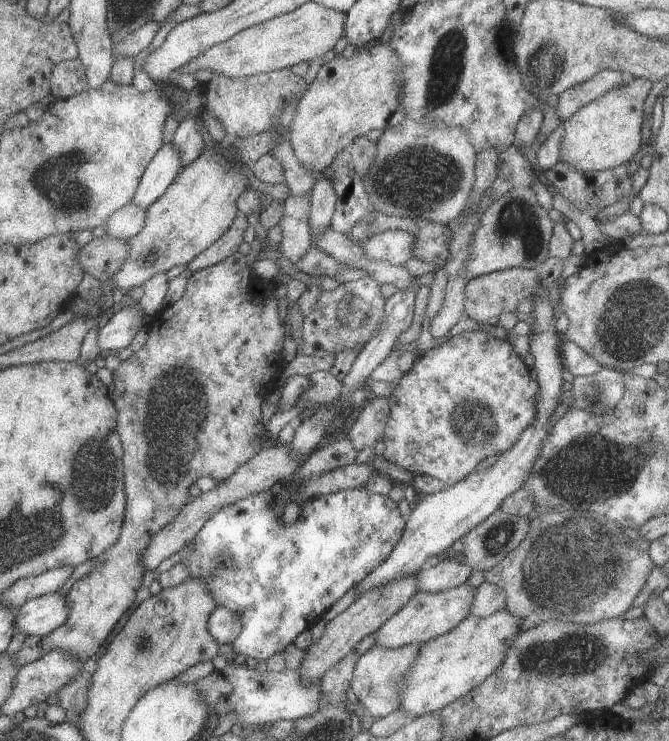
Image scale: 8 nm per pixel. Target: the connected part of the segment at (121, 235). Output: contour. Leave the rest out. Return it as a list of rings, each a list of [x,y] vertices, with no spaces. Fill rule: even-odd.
[[[132,202],[120,207],[105,224],[106,235],[117,239],[131,239],[137,235],[147,221],[147,209]]]

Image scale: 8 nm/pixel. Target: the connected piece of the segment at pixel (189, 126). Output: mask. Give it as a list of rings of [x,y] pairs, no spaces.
[[[185,115],[185,119],[177,127],[172,144],[181,154],[182,167],[196,160],[206,146],[199,118]]]

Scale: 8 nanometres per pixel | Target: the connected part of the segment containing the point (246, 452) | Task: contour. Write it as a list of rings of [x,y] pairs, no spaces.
[[[236,251],[232,256],[221,260],[218,264],[200,269],[190,273],[187,280],[186,290],[183,297],[173,304],[166,304],[160,312],[154,313],[154,316],[148,320],[145,346],[138,352],[133,353],[130,358],[123,360],[117,369],[113,371],[113,384],[108,385],[110,398],[116,405],[117,431],[124,447],[123,465],[125,469],[125,493],[127,498],[126,512],[121,530],[120,538],[109,548],[98,563],[92,567],[89,574],[82,576],[74,582],[70,592],[67,594],[71,611],[66,622],[51,632],[49,635],[41,638],[38,646],[42,647],[45,652],[52,649],[64,649],[70,654],[80,657],[82,660],[89,659],[90,656],[96,656],[96,652],[102,648],[102,644],[108,640],[120,618],[134,606],[136,602],[136,590],[142,586],[142,578],[147,568],[143,565],[143,552],[149,547],[151,538],[170,521],[173,521],[180,511],[193,499],[190,496],[190,486],[196,484],[200,477],[210,477],[215,481],[226,480],[237,468],[240,468],[245,462],[248,462],[257,452],[260,452],[264,446],[269,444],[266,427],[262,424],[262,411],[260,404],[264,399],[275,392],[280,386],[280,374],[282,367],[286,362],[284,351],[284,323],[278,311],[278,298],[276,289],[279,284],[273,280],[264,280],[259,277],[255,271],[249,267],[245,256]]]

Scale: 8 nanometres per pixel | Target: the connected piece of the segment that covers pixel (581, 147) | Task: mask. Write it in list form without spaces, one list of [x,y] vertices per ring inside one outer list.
[[[629,76],[622,86],[599,95],[596,100],[570,115],[564,122],[565,136],[559,160],[573,164],[582,173],[591,173],[624,165],[638,158],[642,146],[640,129],[644,126],[644,100],[652,90],[652,83],[644,77]]]

